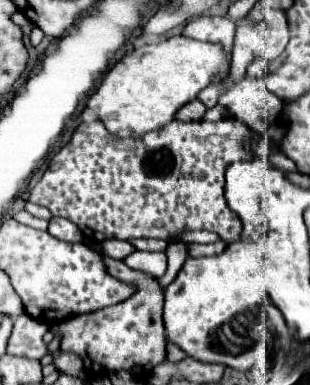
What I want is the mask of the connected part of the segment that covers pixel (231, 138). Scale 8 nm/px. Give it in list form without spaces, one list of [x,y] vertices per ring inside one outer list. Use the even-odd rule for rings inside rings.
[[[231,117],[221,119],[221,121],[215,121],[215,123],[209,123],[209,121],[189,121],[189,123],[171,121],[171,123],[167,123],[165,127],[157,129],[157,131],[149,131],[149,133],[145,133],[143,137],[137,137],[137,139],[113,137],[113,135],[105,129],[105,125],[103,125],[101,121],[93,121],[93,123],[89,123],[89,125],[87,125],[87,123],[81,123],[81,125],[75,129],[71,141],[51,159],[51,163],[49,163],[47,171],[43,173],[41,181],[31,189],[29,201],[47,207],[55,217],[65,217],[65,219],[73,221],[73,223],[81,229],[81,233],[83,233],[89,241],[95,241],[95,243],[101,243],[101,241],[105,241],[105,239],[141,239],[141,237],[169,239],[169,237],[173,237],[175,233],[185,231],[185,229],[191,229],[191,231],[193,231],[193,229],[213,231],[213,233],[217,233],[221,239],[225,239],[227,243],[233,243],[233,241],[239,239],[243,225],[241,225],[239,217],[227,207],[227,201],[225,201],[225,189],[223,189],[223,187],[225,187],[225,167],[231,165],[233,161],[243,161],[243,159],[251,159],[251,157],[253,157],[253,153],[247,151],[245,143],[251,141],[255,135],[259,135],[259,133],[249,131],[245,125],[241,125],[241,121],[235,121],[235,119],[231,119]]]

